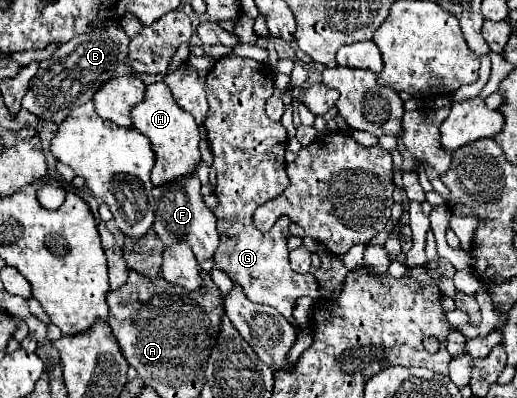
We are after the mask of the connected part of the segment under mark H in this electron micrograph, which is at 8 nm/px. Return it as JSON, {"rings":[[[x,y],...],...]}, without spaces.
{"rings":[[[152,83],[146,87],[144,101],[132,109],[132,121],[136,129],[150,139],[156,153],[156,165],[152,169],[152,183],[156,187],[196,171],[196,165],[200,163],[198,125],[194,123],[194,117],[190,117],[190,113],[176,105],[170,95],[170,89],[164,83]]]}

